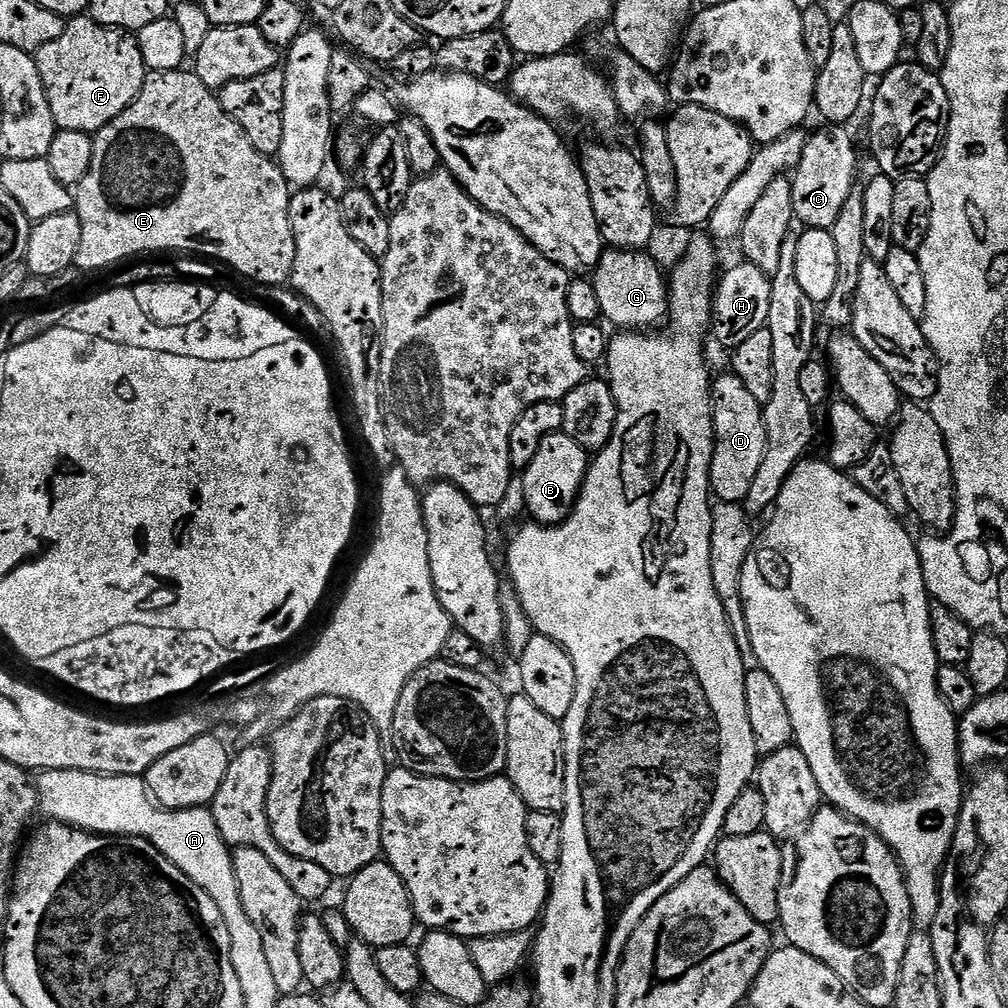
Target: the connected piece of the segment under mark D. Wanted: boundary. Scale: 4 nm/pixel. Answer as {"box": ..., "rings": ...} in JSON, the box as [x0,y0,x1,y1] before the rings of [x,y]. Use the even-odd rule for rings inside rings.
{"box":[708,374,766,504],"rings":[[[725,374],[711,381],[712,429],[716,435],[712,446],[712,465],[708,482],[710,492],[721,504],[740,504],[750,494],[758,466],[766,454],[766,426],[764,410],[754,394],[742,386],[742,378]]]}

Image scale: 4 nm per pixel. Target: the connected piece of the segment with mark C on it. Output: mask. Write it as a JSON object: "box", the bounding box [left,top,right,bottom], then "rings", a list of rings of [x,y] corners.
{"box":[792,126,857,229],"rings":[[[822,126],[809,135],[806,150],[802,150],[802,162],[794,169],[792,182],[792,215],[797,221],[801,220],[804,228],[832,229],[842,211],[842,206],[850,197],[851,190],[857,187],[856,180],[856,144],[844,126]]]}

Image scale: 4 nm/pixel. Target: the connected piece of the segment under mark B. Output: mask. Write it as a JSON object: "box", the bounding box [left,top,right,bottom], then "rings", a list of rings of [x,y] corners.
{"box":[523,430,590,526],"rings":[[[563,430],[552,433],[542,442],[542,446],[538,446],[538,454],[534,454],[534,458],[530,462],[530,466],[523,469],[525,478],[525,506],[527,515],[532,515],[531,519],[535,523],[551,526],[560,524],[567,516],[572,513],[572,509],[576,507],[576,498],[580,495],[580,487],[584,484],[584,475],[588,473],[590,463],[589,453],[578,442],[574,442],[574,438],[570,438]]]}

